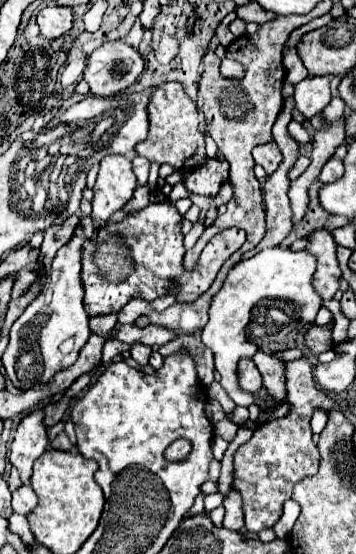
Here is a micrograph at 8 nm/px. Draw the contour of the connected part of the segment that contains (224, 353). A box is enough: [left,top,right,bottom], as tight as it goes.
[201,249,321,407]

